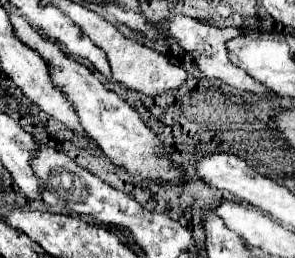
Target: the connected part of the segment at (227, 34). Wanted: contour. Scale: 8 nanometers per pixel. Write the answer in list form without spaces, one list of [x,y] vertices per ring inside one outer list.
[[[174,17],[174,19],[168,19],[166,21],[166,31],[164,31],[168,37],[176,39],[178,45],[186,51],[190,51],[194,57],[196,57],[196,65],[198,69],[202,71],[204,77],[208,79],[222,79],[224,83],[232,85],[234,89],[238,91],[248,91],[252,95],[258,95],[258,97],[270,97],[272,91],[266,89],[262,83],[254,81],[250,75],[246,75],[240,67],[232,65],[232,61],[228,59],[228,53],[226,53],[226,41],[230,41],[230,37],[238,37],[238,29],[218,29],[218,27],[212,27],[208,23],[202,23],[202,21],[196,21],[192,17]]]

